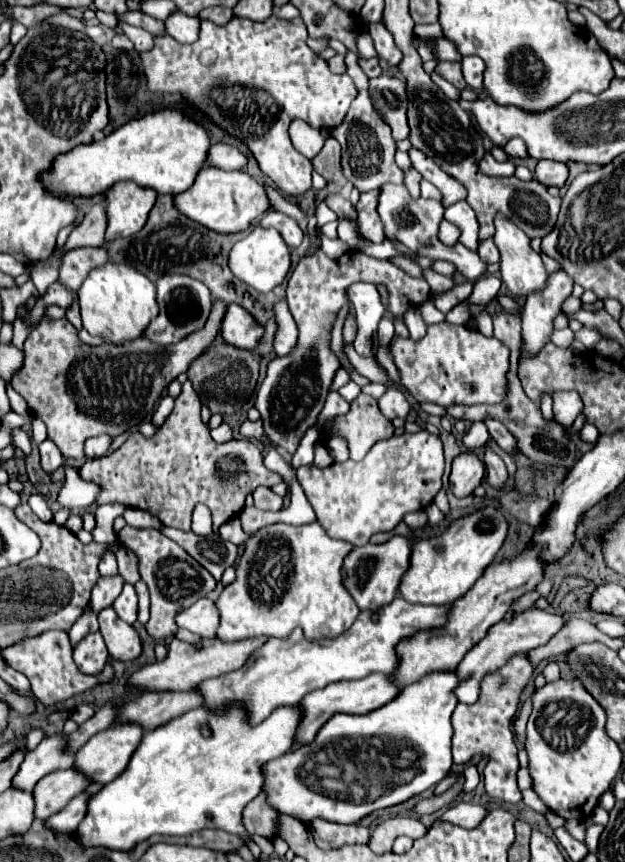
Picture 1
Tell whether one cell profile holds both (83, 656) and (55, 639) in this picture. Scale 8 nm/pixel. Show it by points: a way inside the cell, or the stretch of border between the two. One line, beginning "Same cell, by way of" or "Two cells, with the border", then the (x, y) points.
Two cells, with the border (73, 645), (74, 662), (78, 665), (78, 668), (82, 672), (85, 672), (86, 674), (99, 674), (104, 669), (106, 662), (110, 660)

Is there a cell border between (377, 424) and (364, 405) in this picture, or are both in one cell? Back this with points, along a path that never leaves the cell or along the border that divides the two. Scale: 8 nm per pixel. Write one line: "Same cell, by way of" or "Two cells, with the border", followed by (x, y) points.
Same cell, by way of (367, 417)

